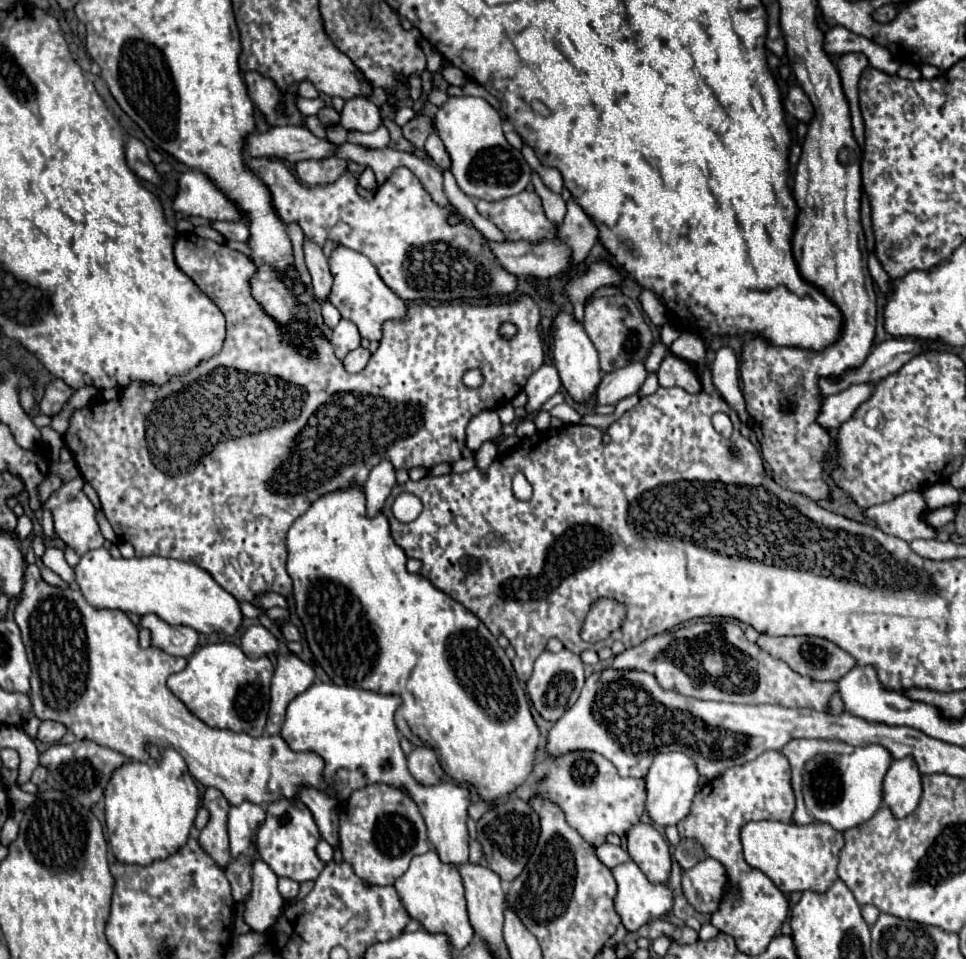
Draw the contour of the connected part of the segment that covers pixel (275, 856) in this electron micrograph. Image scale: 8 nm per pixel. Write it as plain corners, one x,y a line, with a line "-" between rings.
280,800
268,806
266,822
258,830
258,856
272,868
276,876
284,876
296,882
316,880
324,868
324,862
316,854
316,844
320,842
318,826
312,812
300,800

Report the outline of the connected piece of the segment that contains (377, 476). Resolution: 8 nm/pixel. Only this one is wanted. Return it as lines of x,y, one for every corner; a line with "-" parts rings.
380,462
378,466
372,468
372,472
366,480
366,486
364,486
368,518
374,518
380,514
394,484
396,484
396,478
394,478
394,468
390,462

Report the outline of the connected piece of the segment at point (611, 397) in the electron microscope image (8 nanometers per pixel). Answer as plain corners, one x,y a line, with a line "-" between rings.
632,362
632,366
626,366
624,370
604,374
596,390
596,402
598,404
618,404
622,398
638,394
648,374
650,372
646,370
642,362

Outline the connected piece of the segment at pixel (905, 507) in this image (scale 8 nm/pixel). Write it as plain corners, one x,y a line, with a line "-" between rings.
908,492
890,502
866,508
864,516
882,532
912,542
914,538
936,538
936,530
924,522
926,512
928,504
924,494

